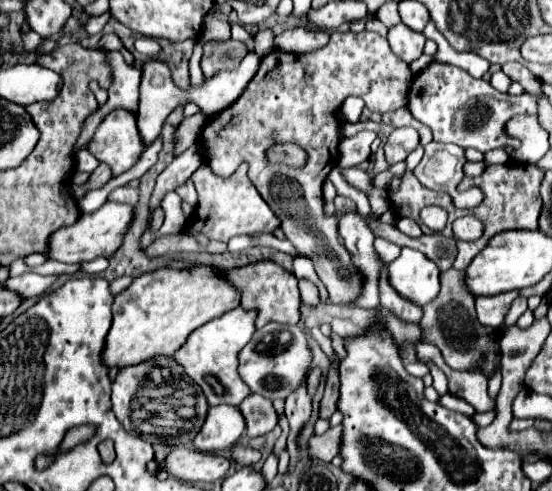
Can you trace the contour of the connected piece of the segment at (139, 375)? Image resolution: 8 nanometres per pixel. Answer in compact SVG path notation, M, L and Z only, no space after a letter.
M145 361L143 365L131 365L129 369L119 369L113 381L113 395L111 395L113 413L129 433L135 433L131 425L131 401L135 399L139 385L147 379L147 371L151 369L153 361Z

